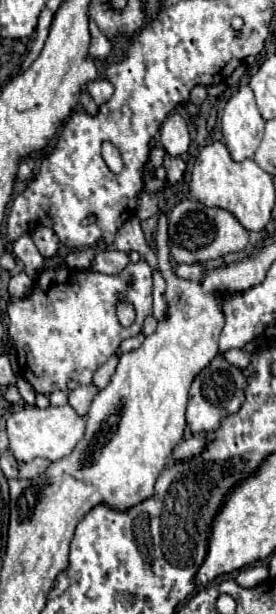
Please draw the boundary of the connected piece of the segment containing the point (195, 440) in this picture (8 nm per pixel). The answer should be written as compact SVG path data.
M195 434L191 438L181 440L181 444L173 450L173 460L185 460L185 458L193 458L197 454L201 454L201 446L205 446L205 438Z

